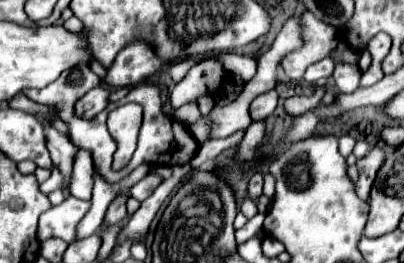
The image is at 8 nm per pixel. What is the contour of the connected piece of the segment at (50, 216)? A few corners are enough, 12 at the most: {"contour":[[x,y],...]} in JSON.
{"contour":[[64,200],[38,222],[38,240],[72,242],[90,202]]}

